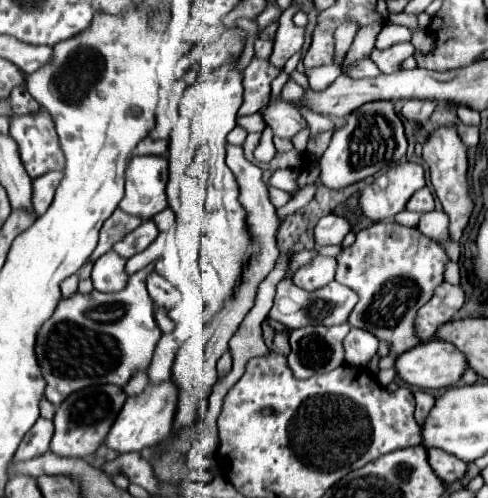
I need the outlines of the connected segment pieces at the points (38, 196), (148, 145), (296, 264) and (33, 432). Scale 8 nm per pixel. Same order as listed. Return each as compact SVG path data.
M48 172L32 180L32 208L36 216L42 216L48 210L60 180L62 180L62 172Z
M144 138L144 140L136 146L134 154L136 154L136 156L140 156L140 154L166 154L166 150L168 150L168 142L166 142L166 140Z
M306 250L306 252L298 252L296 256L294 256L294 260L292 260L292 264L290 264L290 270L288 270L288 274L286 276L292 276L302 264L308 264L308 262L312 262L314 258L318 256L318 250Z
M40 416L36 420L36 424L30 428L30 432L26 432L26 436L22 438L22 444L18 446L18 450L14 454L14 460L22 462L22 460L30 460L30 458L46 452L52 434L54 434L52 420Z

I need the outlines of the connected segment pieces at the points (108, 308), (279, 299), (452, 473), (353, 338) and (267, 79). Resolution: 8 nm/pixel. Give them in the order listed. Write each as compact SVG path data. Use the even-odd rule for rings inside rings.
M142 268L140 272L134 272L128 280L128 286L116 294L102 294L98 290L92 290L90 294L74 292L70 298L60 300L56 312L42 324L36 336L36 358L42 376L46 380L46 390L44 390L46 400L50 400L54 406L60 406L76 390L82 390L86 386L98 386L98 384L126 386L128 380L138 370L148 370L154 348L162 336L154 320L154 302L146 290L148 274L150 268Z
M282 278L276 286L276 296L274 296L274 304L272 310L268 312L270 318L286 324L288 328L304 328L304 326L312 326L312 324L324 324L324 326L338 326L348 322L348 316L354 308L354 304L358 302L358 294L352 292L352 288L338 284L336 280L326 284L320 290L314 292L306 292L302 288L298 288L292 278Z
M428 448L426 452L428 452L428 464L432 466L434 474L444 482L456 482L466 474L466 462L458 460L450 452L444 452L440 448Z
M352 328L344 340L344 348L346 348L346 362L348 364L366 366L378 350L378 340L374 334L370 334L366 330Z
M252 58L252 62L244 68L244 104L238 114L256 114L266 106L270 96L270 84L282 70L272 66L268 60Z

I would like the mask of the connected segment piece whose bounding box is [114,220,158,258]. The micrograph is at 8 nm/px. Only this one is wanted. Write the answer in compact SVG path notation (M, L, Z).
M144 220L134 232L130 232L124 240L114 244L114 250L124 256L124 258L132 258L134 254L142 252L146 246L150 246L150 242L158 236L158 228L154 224L154 220Z

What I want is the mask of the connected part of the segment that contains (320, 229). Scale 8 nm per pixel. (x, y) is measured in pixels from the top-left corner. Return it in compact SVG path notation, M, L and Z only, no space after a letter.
M328 214L316 224L314 236L316 236L318 246L328 246L328 244L342 244L342 240L348 232L350 232L348 220L340 218L336 214Z

